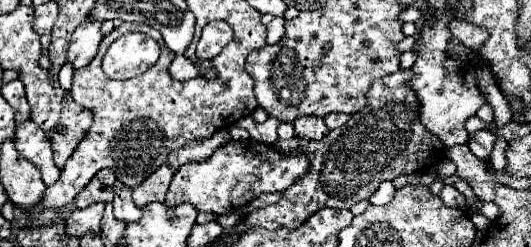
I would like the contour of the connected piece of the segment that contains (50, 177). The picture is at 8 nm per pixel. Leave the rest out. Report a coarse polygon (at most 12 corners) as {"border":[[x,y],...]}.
{"border":[[34,121],[16,125],[16,149],[56,183],[48,137]]}

